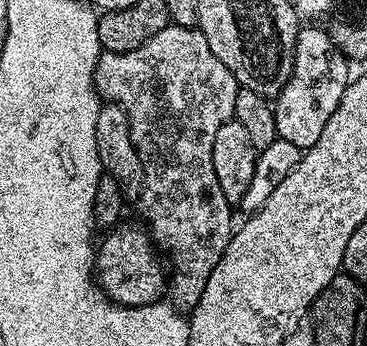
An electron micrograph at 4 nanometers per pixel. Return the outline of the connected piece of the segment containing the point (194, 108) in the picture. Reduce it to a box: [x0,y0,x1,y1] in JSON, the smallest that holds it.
[95,24,240,310]

